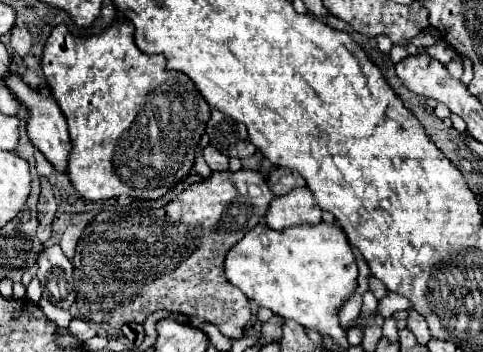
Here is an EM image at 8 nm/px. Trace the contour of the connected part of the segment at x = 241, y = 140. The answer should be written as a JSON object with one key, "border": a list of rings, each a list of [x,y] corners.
{"border":[[[211,111],[211,119],[207,123],[207,135],[215,149],[219,149],[227,157],[251,157],[257,149],[247,137],[247,129],[243,123],[233,121],[231,117]]]}

